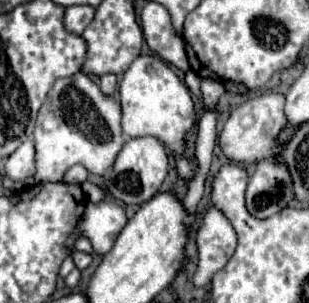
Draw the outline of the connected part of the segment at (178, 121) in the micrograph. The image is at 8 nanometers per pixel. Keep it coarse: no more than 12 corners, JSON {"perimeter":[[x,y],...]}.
{"perimeter":[[139,56],[117,98],[123,134],[153,136],[185,160],[195,110],[185,82],[159,56]]}

